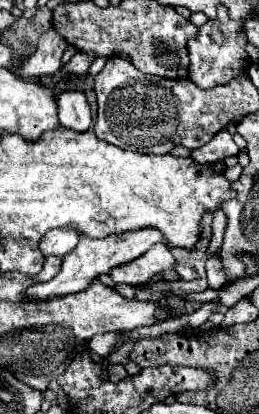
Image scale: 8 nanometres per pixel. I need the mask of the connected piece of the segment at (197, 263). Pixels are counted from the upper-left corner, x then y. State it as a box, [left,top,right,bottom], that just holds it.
[171,216,211,280]

